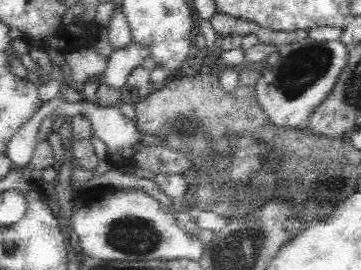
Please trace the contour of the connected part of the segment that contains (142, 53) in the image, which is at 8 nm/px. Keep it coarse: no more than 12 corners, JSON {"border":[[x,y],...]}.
{"border":[[142,45],[118,49],[98,79],[126,91],[130,73],[150,57]]}

